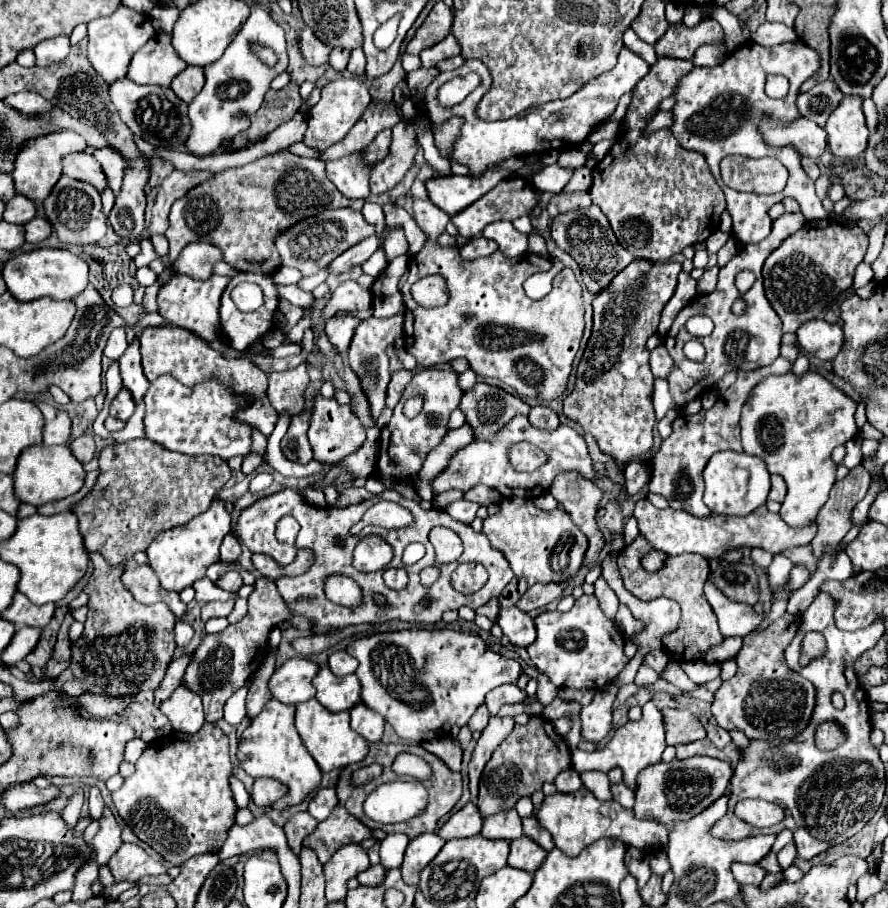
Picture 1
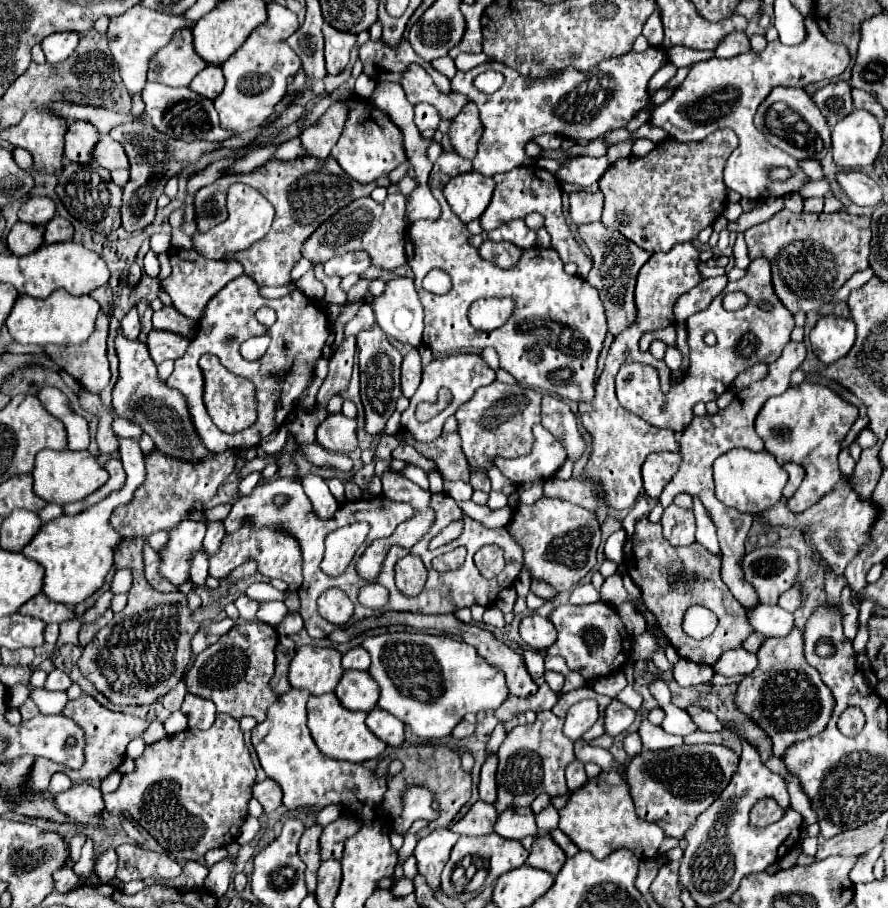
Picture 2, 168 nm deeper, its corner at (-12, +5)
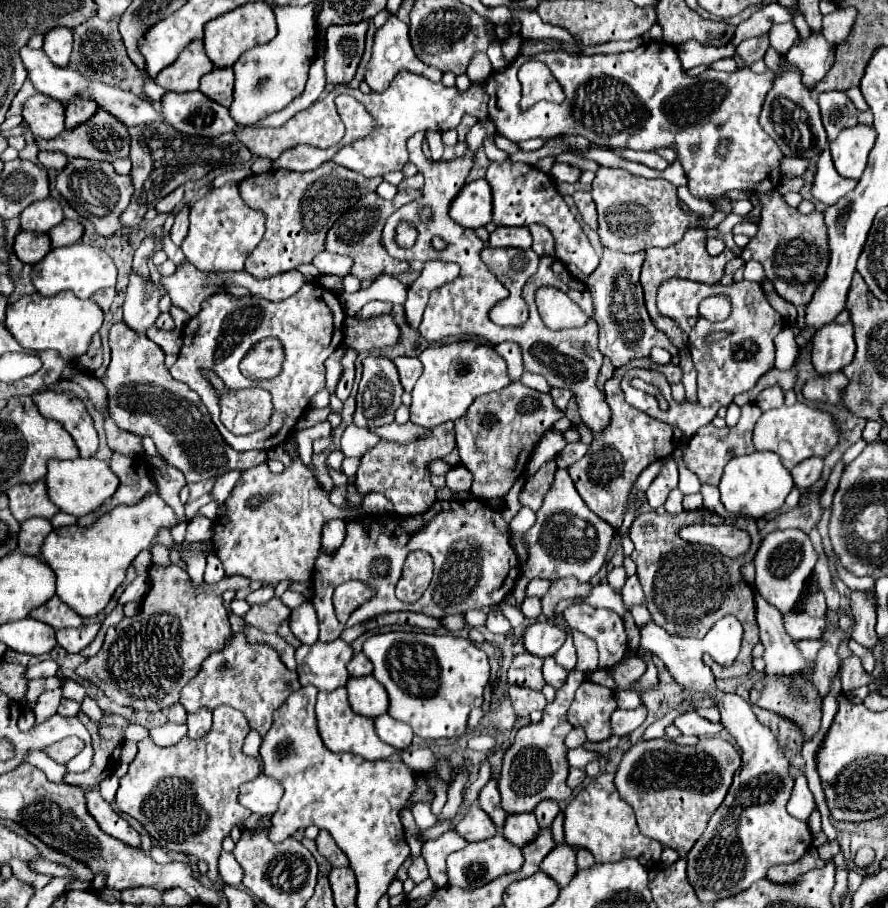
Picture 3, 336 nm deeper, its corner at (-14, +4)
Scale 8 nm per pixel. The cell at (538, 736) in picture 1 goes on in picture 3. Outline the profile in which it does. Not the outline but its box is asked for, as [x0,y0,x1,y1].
[499,671,587,813]

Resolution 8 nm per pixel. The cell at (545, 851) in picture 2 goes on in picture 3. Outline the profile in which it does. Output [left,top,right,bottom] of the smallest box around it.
[541,845,577,887]

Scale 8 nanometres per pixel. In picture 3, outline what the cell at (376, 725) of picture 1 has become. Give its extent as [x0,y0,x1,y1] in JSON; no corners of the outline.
[375,713,413,751]

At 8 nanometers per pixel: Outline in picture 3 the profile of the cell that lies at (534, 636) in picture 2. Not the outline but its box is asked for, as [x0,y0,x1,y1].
[525,621,567,659]

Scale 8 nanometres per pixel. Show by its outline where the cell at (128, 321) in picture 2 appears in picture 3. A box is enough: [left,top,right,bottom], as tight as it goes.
[123,271,161,333]

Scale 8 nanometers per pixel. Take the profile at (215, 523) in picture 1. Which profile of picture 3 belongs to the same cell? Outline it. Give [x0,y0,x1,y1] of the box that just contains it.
[185,517,213,543]

